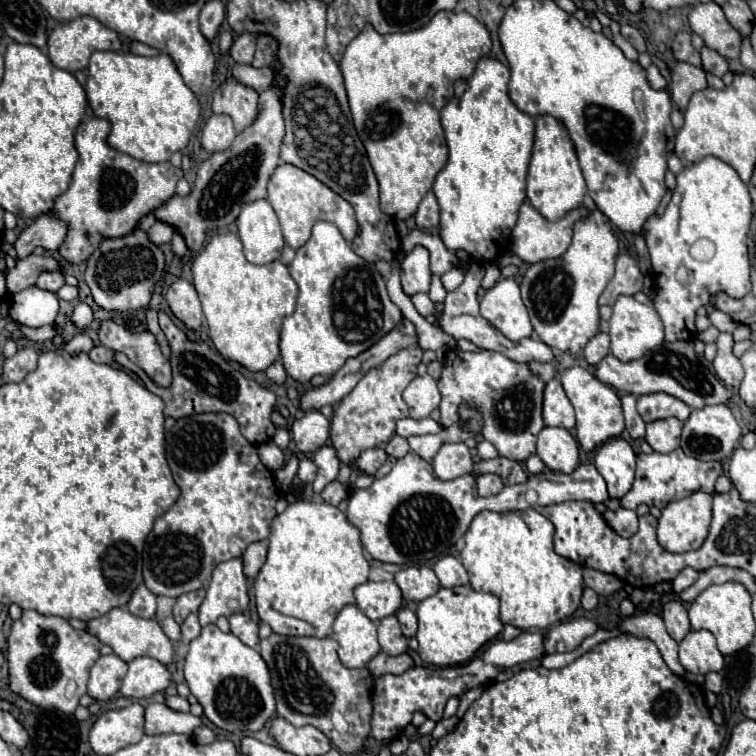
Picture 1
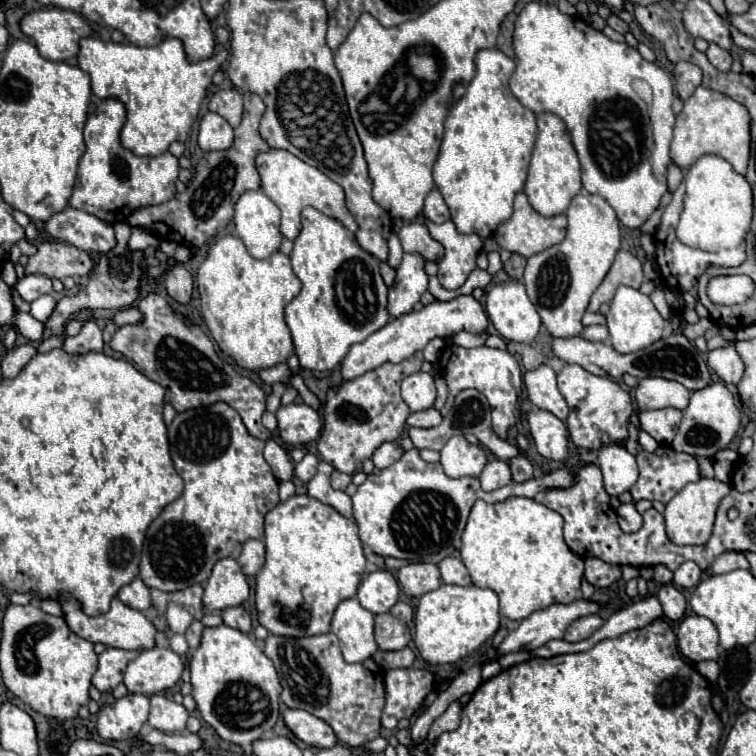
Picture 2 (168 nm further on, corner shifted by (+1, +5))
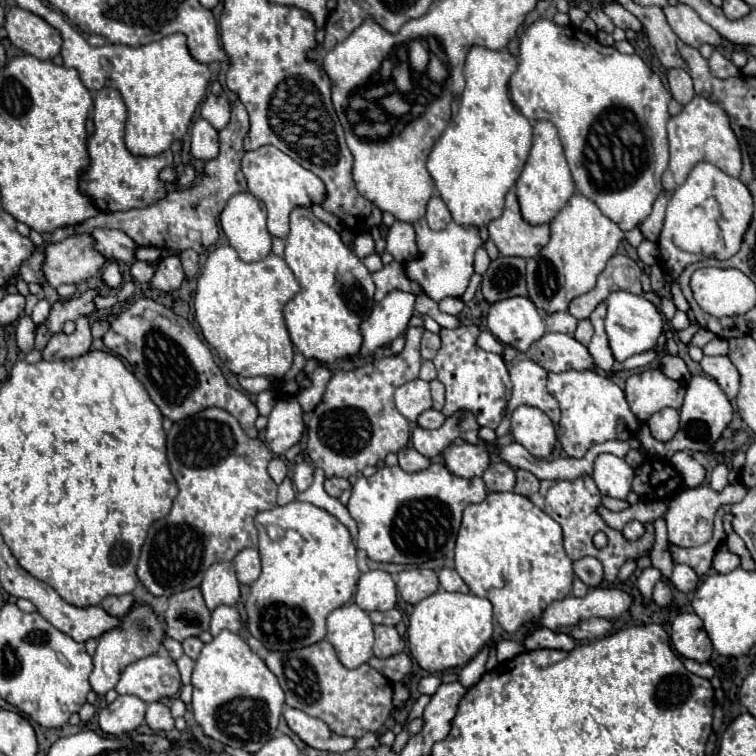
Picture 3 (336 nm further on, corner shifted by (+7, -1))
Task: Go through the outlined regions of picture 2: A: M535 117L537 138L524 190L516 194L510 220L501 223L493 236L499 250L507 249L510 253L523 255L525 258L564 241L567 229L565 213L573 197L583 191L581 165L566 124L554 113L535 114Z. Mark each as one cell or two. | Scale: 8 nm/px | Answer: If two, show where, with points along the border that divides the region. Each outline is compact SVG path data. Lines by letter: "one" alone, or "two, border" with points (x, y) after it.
A: two, border (523, 191), (527, 196), (528, 202), (542, 215), (554, 216), (560, 213), (564, 214)

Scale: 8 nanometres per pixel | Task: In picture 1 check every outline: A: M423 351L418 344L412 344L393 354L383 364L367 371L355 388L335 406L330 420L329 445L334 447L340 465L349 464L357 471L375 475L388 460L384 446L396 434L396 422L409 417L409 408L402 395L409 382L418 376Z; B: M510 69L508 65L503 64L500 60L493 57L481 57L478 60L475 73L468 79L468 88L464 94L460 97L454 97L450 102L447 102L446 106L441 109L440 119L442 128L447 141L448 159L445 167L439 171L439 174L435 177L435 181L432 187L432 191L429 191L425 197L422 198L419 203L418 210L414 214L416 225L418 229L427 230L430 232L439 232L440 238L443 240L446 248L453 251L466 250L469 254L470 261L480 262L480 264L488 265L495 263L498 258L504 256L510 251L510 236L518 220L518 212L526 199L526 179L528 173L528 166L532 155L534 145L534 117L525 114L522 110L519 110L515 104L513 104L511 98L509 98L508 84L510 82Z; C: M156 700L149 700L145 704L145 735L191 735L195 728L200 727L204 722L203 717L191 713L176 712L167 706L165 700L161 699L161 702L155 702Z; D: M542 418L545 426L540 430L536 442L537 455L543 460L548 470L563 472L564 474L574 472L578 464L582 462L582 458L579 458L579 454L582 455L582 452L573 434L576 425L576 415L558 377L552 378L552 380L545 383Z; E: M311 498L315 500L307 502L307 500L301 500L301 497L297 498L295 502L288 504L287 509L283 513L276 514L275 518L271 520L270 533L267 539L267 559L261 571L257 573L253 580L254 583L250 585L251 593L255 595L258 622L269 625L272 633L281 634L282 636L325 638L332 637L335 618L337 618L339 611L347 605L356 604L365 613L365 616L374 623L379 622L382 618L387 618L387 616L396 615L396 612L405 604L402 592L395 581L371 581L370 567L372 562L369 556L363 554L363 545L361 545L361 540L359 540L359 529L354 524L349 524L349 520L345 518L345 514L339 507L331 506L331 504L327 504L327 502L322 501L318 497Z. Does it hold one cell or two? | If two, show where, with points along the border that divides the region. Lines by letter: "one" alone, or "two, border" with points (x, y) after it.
A: two, border (383, 447), (365, 449), (352, 464)
B: two, border (432, 190), (439, 207), (439, 231)
C: one
D: two, border (545, 426), (564, 427), (572, 432)
E: two, border (369, 579), (360, 583), (354, 589), (353, 595), (356, 603)

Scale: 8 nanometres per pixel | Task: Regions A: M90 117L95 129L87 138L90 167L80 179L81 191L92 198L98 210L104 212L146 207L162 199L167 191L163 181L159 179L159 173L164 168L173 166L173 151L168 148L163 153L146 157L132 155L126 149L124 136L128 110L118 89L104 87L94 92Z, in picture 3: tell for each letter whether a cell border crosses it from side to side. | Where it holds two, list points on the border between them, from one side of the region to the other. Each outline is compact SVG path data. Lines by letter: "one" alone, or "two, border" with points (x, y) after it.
A: one

